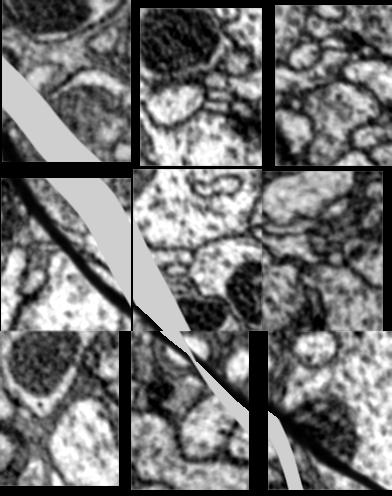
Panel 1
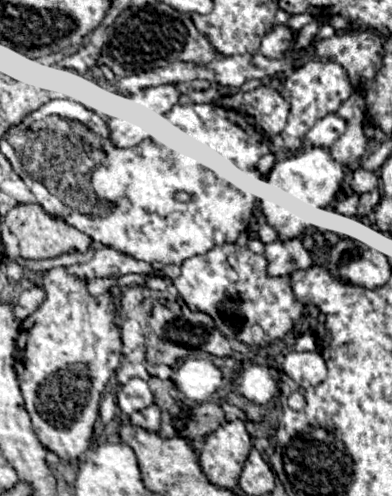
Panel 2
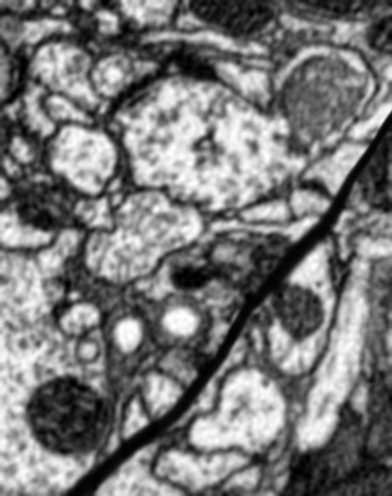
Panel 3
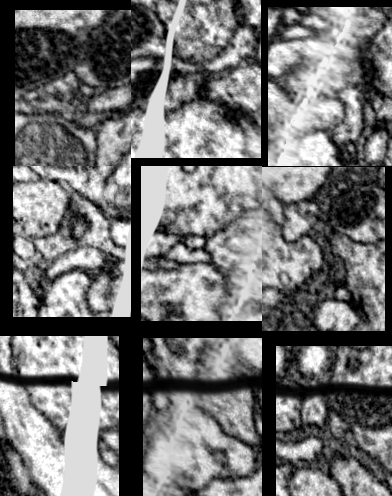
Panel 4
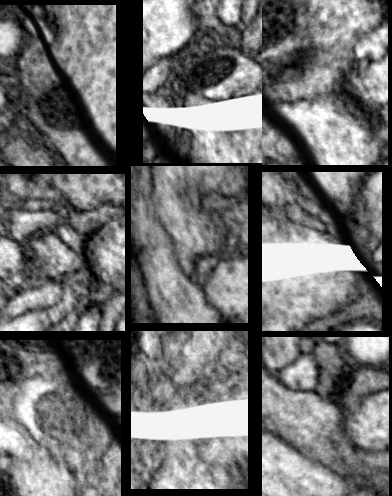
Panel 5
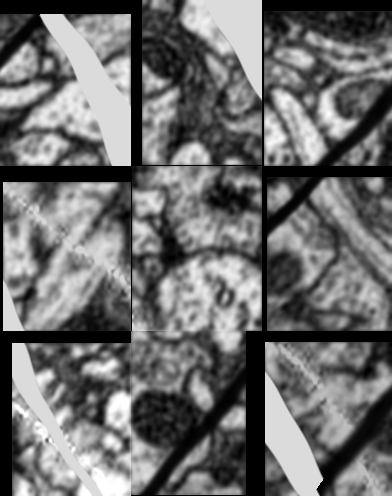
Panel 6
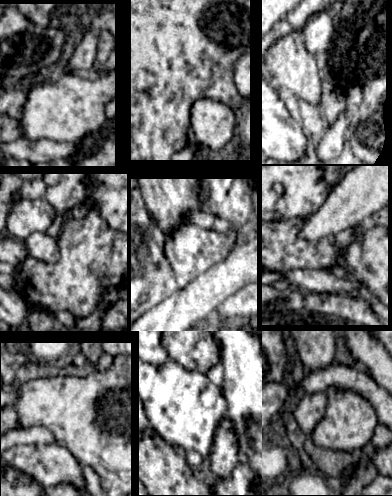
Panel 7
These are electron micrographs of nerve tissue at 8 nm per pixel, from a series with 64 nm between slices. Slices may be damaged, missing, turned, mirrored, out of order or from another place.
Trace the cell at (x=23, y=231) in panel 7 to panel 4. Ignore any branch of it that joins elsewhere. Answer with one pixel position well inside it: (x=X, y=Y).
(x=250, y=88)

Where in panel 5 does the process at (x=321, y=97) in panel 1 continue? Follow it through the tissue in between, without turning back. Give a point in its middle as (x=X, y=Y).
(x=58, y=260)

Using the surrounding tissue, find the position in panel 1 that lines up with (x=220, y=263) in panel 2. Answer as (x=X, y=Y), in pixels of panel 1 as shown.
(x=229, y=250)

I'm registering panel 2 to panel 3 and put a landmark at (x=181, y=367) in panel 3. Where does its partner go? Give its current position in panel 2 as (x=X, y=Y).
(x=204, y=419)

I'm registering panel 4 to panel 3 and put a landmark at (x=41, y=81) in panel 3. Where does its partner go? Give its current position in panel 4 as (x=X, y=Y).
(x=347, y=82)

